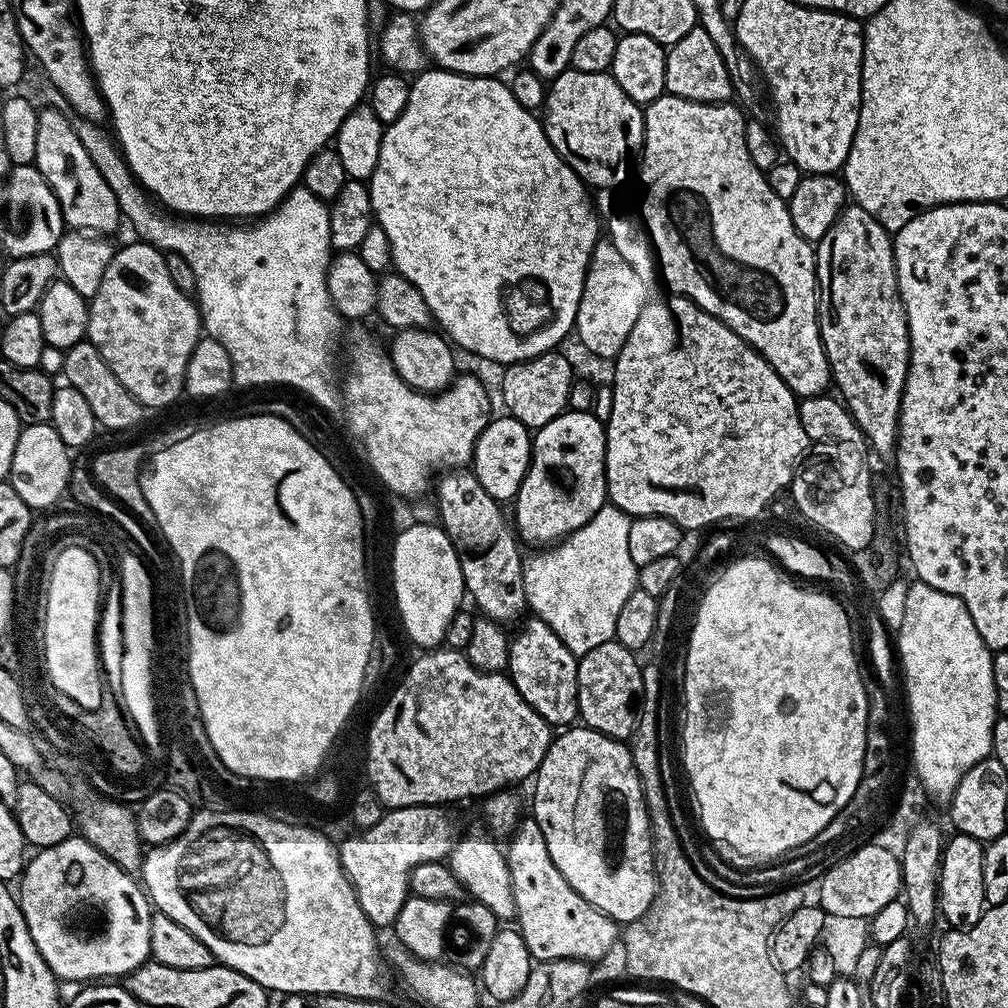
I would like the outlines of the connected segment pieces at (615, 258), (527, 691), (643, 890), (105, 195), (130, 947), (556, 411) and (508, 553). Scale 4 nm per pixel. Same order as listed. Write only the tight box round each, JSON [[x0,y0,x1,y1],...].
[[574,239,648,361],[507,618,580,726],[531,726,657,926],[34,108,122,234],[18,834,154,982],[500,351,574,430],[435,470,528,626]]

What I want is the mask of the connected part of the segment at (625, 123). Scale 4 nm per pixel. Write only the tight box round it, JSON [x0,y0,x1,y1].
[542,67,644,189]

